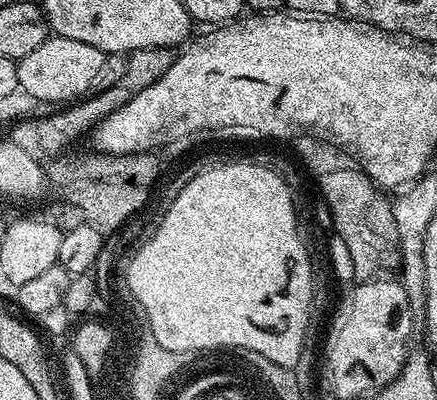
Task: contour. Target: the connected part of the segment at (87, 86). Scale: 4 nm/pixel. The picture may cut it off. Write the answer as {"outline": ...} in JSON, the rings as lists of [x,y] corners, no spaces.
{"outline":[[[49,34],[38,49],[18,60],[19,88],[43,103],[71,104],[93,90],[93,78],[100,71],[105,56],[105,52],[94,49],[94,45],[86,45],[86,41],[70,41],[70,37]]]}

